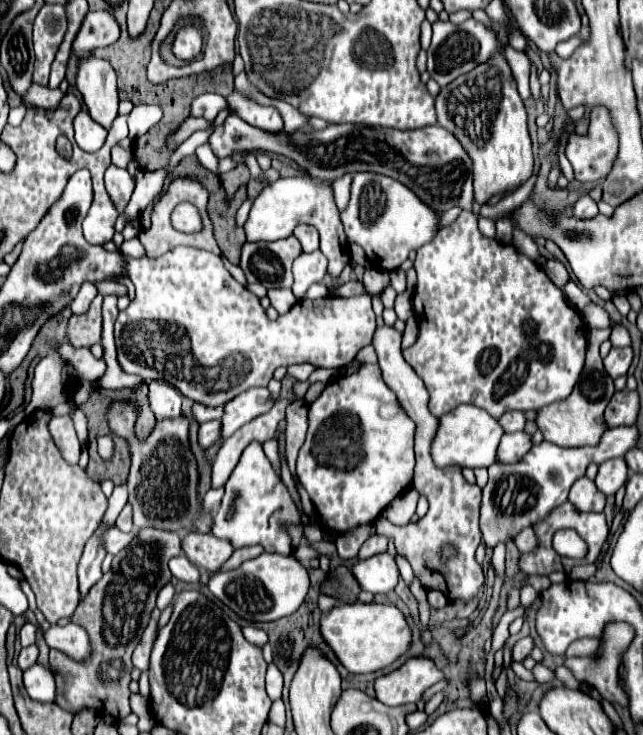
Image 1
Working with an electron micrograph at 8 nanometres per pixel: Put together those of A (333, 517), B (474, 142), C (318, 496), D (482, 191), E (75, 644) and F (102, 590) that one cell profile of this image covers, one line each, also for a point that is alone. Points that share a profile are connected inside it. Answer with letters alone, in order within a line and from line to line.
A C
B D
E
F

